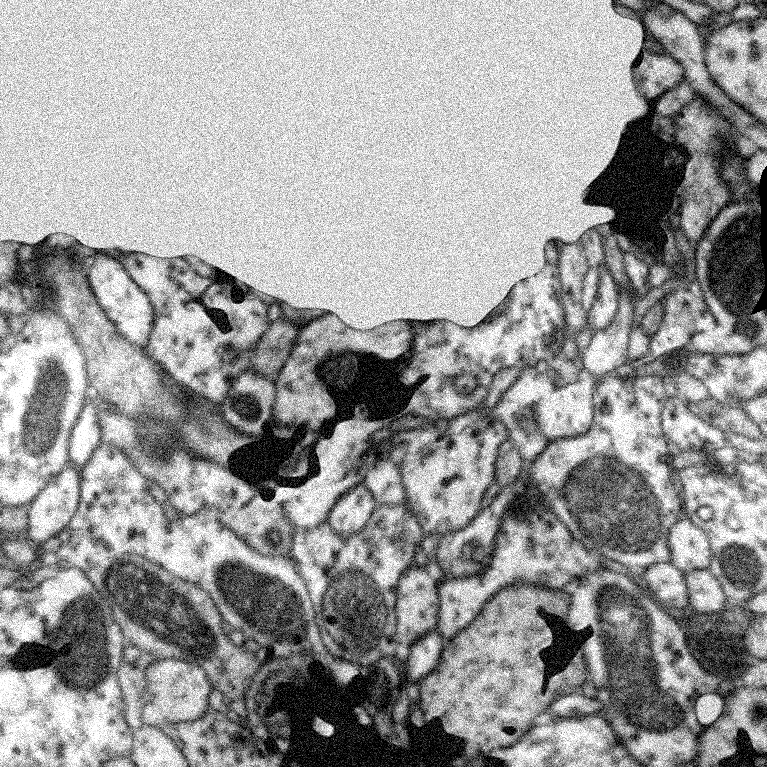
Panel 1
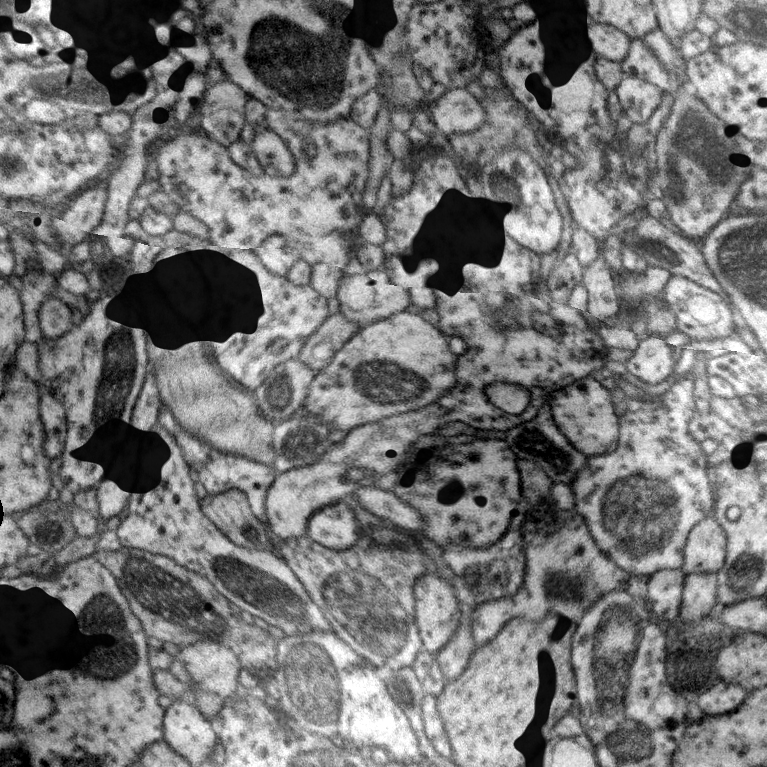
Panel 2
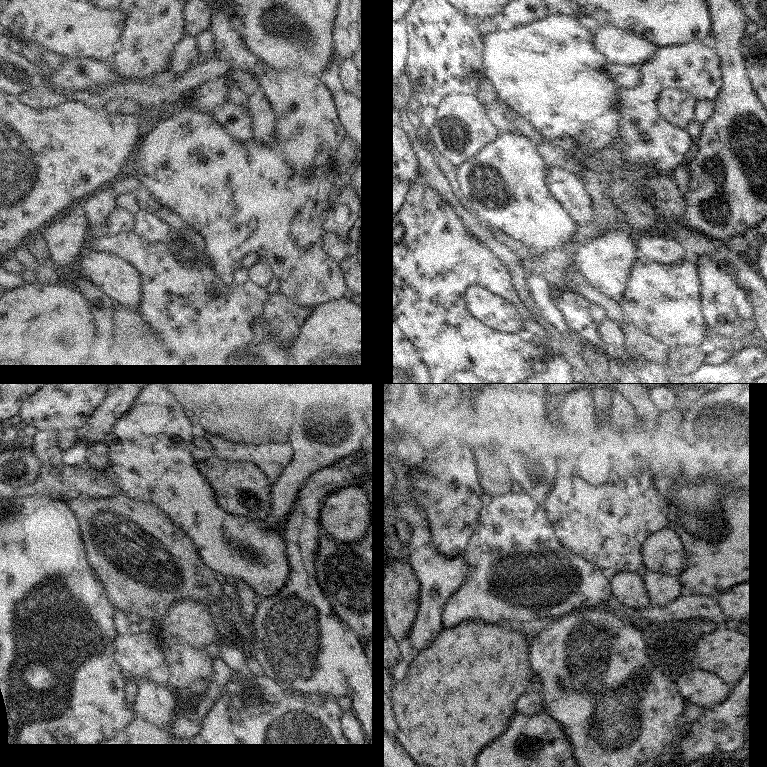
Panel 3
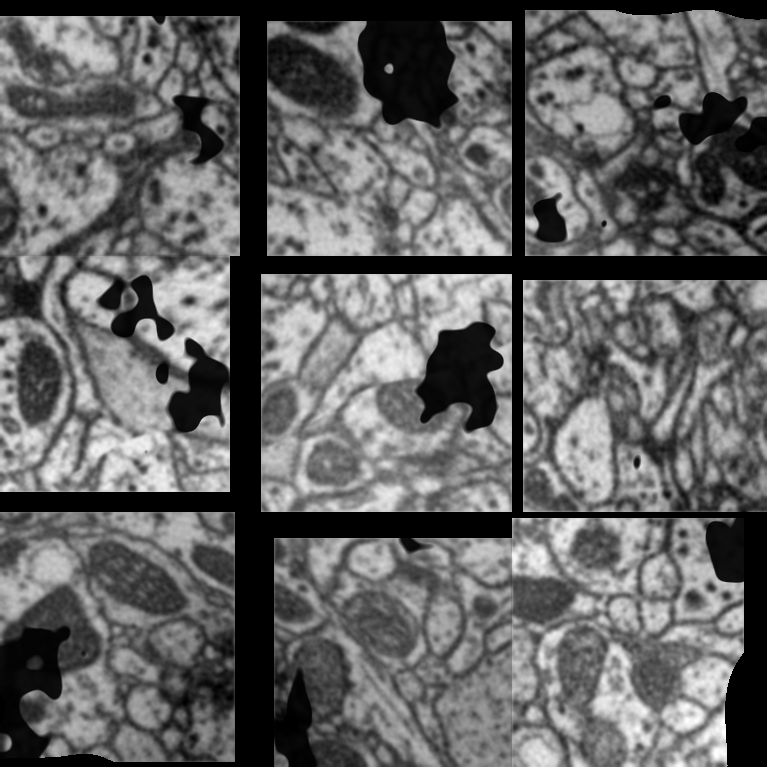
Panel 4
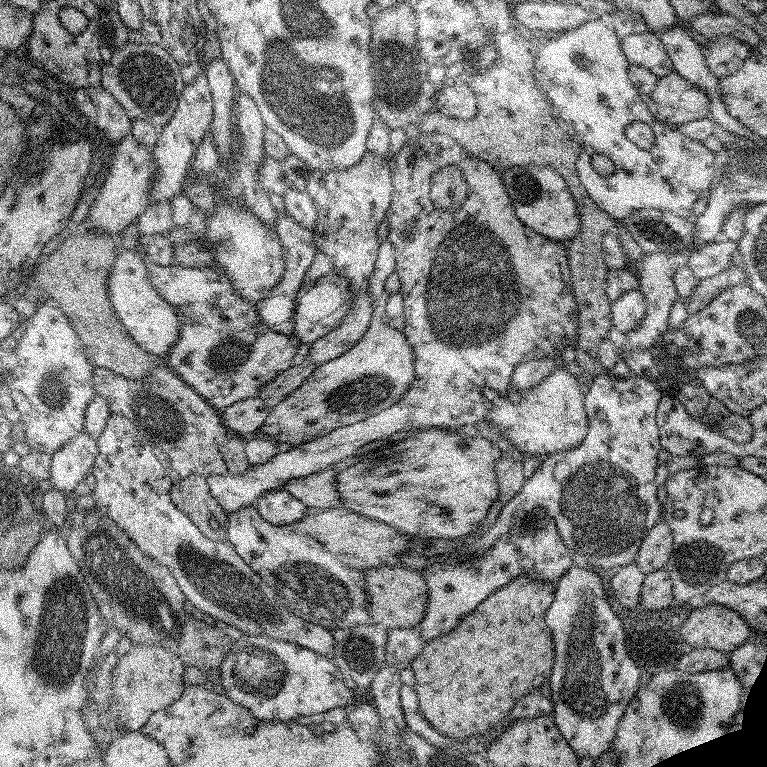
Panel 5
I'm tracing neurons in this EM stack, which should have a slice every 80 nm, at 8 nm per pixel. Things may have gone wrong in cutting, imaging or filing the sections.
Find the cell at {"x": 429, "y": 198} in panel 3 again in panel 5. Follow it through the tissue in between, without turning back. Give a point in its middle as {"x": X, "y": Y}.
{"x": 479, "y": 291}

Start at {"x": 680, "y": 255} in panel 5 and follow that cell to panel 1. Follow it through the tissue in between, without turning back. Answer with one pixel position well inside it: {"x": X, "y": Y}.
{"x": 606, "y": 352}

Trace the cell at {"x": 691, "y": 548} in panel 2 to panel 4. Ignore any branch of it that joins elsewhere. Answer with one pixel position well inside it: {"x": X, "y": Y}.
{"x": 659, "y": 580}

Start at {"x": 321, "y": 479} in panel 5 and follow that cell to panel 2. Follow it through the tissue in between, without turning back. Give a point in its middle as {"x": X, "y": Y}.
{"x": 397, "y": 514}

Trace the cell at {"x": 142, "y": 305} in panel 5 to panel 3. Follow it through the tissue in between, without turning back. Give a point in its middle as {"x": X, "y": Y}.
{"x": 121, "y": 280}

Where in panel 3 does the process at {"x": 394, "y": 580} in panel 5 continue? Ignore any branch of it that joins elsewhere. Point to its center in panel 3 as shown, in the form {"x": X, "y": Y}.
{"x": 401, "y": 595}

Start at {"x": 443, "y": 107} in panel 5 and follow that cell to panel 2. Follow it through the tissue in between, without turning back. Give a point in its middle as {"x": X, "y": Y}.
{"x": 459, "y": 111}

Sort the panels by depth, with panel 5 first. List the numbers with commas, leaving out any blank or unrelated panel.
5, 1, 2, 4, 3

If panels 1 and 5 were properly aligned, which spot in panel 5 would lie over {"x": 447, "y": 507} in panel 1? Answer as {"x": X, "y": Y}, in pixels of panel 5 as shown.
{"x": 442, "y": 518}

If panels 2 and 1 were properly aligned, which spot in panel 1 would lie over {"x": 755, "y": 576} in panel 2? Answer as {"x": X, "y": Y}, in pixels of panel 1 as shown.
{"x": 752, "y": 569}

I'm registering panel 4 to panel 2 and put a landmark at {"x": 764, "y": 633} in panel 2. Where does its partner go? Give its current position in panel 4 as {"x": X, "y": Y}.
{"x": 722, "y": 652}

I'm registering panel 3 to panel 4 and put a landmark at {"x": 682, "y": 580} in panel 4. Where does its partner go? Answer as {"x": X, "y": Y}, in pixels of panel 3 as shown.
{"x": 684, "y": 557}

